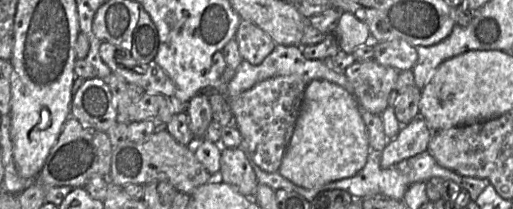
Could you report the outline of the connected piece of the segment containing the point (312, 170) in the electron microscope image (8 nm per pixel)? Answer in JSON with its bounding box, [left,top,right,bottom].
[278,80,369,189]

